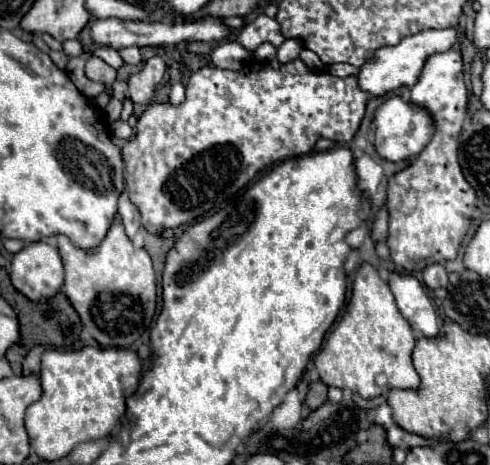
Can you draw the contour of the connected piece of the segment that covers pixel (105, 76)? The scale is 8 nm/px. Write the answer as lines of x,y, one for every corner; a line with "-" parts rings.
92,56
88,60
88,78
96,80
96,82
104,82
112,88
114,80
116,80
116,70
112,66
108,66
104,60
100,60
98,56

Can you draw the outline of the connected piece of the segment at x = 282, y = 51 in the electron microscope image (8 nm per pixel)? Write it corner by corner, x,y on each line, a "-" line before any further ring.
286,38
284,44
278,48
278,62
282,64
292,62
294,58
298,58
300,50
302,50
302,44
296,38

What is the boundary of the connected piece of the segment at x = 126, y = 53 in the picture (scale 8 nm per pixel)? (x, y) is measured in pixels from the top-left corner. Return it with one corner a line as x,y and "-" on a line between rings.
136,46
122,48
122,50
120,50
120,56
122,56
122,60
124,60
126,64
132,64
132,66
142,64
142,54
140,54
140,50
138,50

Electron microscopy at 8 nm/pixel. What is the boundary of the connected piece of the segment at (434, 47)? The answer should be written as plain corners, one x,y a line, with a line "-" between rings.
456,28
422,30
418,34
406,36
396,46
384,46
384,48
376,50
374,58
360,68
360,72
358,72
358,84
362,86
364,92
368,92
372,96
382,96
382,94
386,94
390,90
400,88
400,86
408,86
410,88
420,78
424,62
428,60
428,56
450,50
456,44
456,40
458,40
458,30

